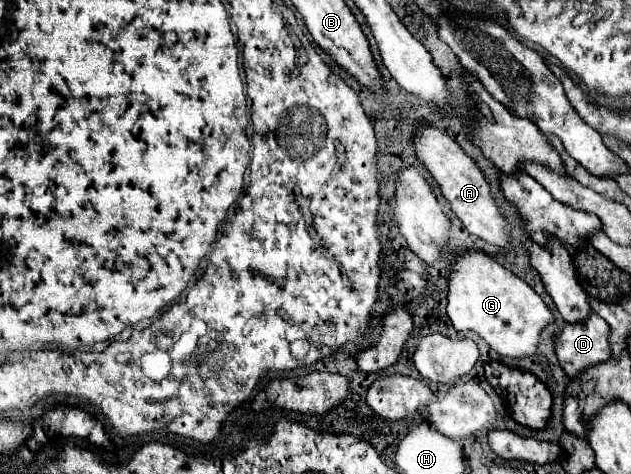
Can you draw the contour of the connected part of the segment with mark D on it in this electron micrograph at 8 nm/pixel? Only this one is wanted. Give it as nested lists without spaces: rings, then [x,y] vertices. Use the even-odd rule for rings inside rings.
[[[598,314],[588,322],[566,324],[556,338],[556,356],[572,380],[576,380],[586,368],[612,358],[608,336],[610,328]]]

